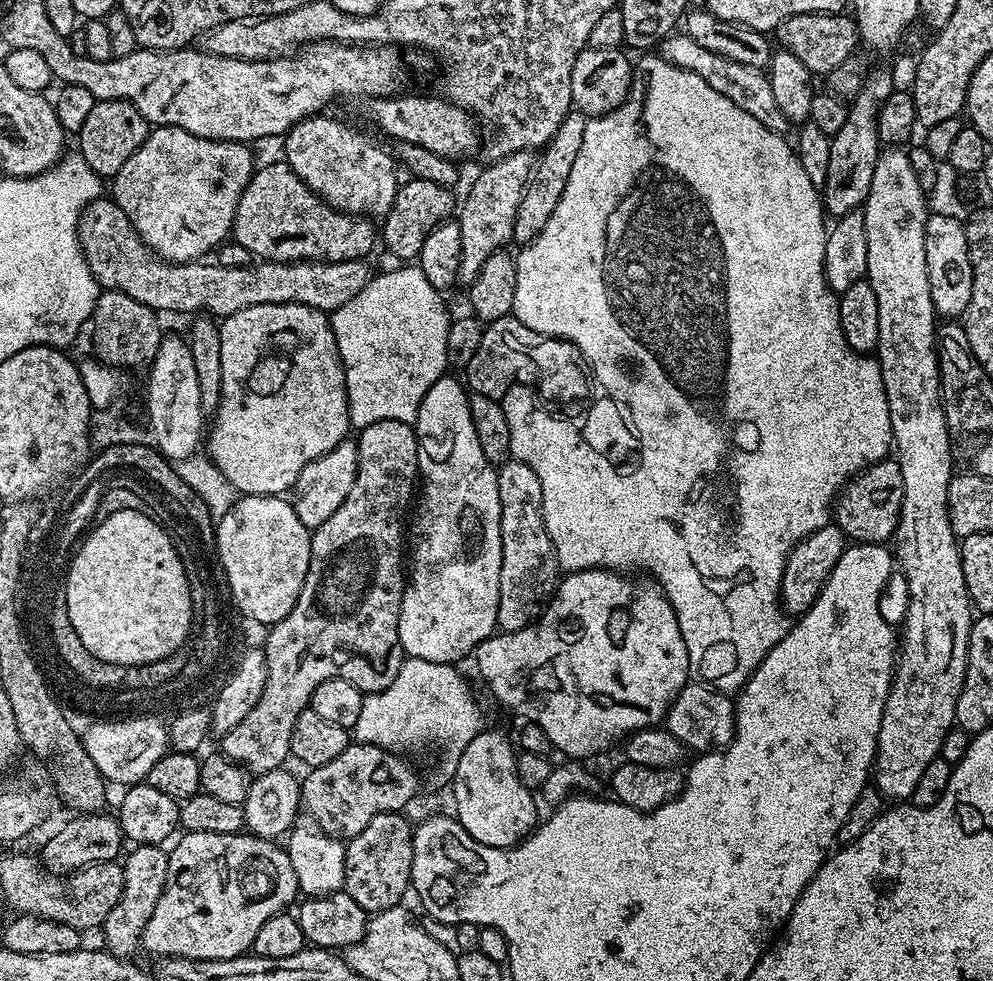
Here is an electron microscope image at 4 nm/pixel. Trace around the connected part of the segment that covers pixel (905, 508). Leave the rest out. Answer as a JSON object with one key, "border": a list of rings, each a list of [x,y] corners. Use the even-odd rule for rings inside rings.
{"border":[[[892,146],[887,150],[881,151],[878,162],[874,166],[874,176],[870,178],[870,194],[864,199],[862,205],[864,221],[866,222],[866,266],[868,275],[866,277],[868,285],[874,290],[878,297],[878,342],[876,343],[875,359],[880,362],[882,370],[882,382],[886,390],[886,402],[890,410],[890,426],[892,427],[892,442],[894,445],[894,459],[900,463],[902,470],[902,506],[900,507],[900,522],[896,526],[896,535],[894,537],[894,560],[898,565],[898,572],[904,575],[904,580],[908,583],[908,609],[904,612],[904,633],[901,631],[898,636],[898,659],[896,662],[896,672],[892,675],[892,685],[888,691],[888,697],[884,703],[884,713],[882,714],[882,726],[878,730],[878,742],[876,743],[876,758],[874,761],[874,786],[880,792],[880,795],[892,802],[907,801],[914,794],[914,786],[918,783],[918,777],[922,770],[931,760],[937,759],[941,755],[944,747],[944,739],[948,732],[956,724],[956,707],[958,706],[958,694],[962,690],[962,682],[966,674],[966,662],[968,661],[968,635],[974,623],[974,605],[968,599],[968,587],[966,578],[962,574],[962,562],[960,561],[960,545],[958,537],[950,526],[948,517],[948,483],[952,481],[954,469],[952,469],[952,452],[948,449],[948,436],[950,429],[947,426],[946,414],[943,413],[943,402],[940,401],[940,372],[938,353],[938,317],[936,307],[930,298],[930,274],[926,274],[926,222],[928,221],[930,211],[926,194],[922,186],[918,186],[918,177],[914,175],[914,169],[910,167],[910,158],[907,151],[900,146]]]}

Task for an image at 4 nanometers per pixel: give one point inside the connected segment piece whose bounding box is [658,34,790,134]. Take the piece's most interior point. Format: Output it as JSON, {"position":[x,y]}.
{"position":[746,86]}

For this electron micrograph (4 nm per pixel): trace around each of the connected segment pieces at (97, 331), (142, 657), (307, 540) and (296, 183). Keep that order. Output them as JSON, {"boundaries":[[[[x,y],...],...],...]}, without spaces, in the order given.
{"boundaries":[[[[101,291],[96,299],[96,308],[92,311],[90,329],[92,328],[92,344],[96,347],[95,355],[105,365],[121,370],[143,369],[151,365],[158,354],[158,346],[162,339],[157,313],[142,306],[142,302],[134,302],[130,294]]],[[[128,509],[110,515],[88,533],[76,557],[71,557],[65,594],[70,622],[83,645],[102,662],[124,665],[153,664],[180,651],[192,632],[192,599],[183,562],[163,526]]],[[[283,495],[278,496],[245,496],[225,514],[219,517],[215,525],[216,552],[220,564],[224,568],[228,585],[235,589],[235,601],[241,617],[253,620],[256,624],[271,626],[276,624],[298,602],[298,594],[302,590],[302,582],[306,578],[306,570],[310,566],[310,546],[312,537],[310,529],[298,522],[298,514],[294,514],[291,503]]],[[[287,162],[279,163],[253,171],[234,214],[231,239],[246,246],[253,257],[287,264],[295,260],[350,262],[371,257],[372,247],[378,244],[373,221],[331,208],[321,196],[309,190]]]]}

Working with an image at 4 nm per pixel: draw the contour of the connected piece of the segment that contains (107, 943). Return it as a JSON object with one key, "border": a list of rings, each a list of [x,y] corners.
{"border":[[[137,844],[131,850],[133,852],[128,857],[125,855],[122,860],[124,869],[122,898],[114,902],[110,914],[106,914],[102,925],[103,947],[110,955],[121,958],[135,957],[135,952],[141,951],[146,922],[150,922],[150,914],[154,914],[158,898],[162,898],[168,877],[168,852],[161,845]]]}

